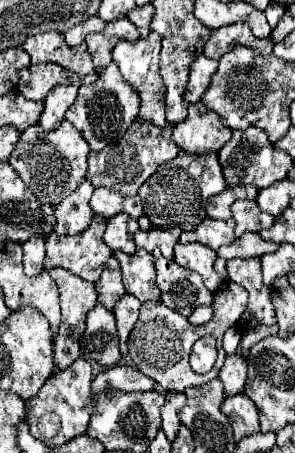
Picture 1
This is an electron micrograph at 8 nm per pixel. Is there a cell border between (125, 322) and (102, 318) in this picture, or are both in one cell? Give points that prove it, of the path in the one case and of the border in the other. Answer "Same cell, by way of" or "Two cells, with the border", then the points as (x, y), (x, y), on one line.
Two cells, with the border (113, 311), (117, 325), (119, 348), (122, 357)

